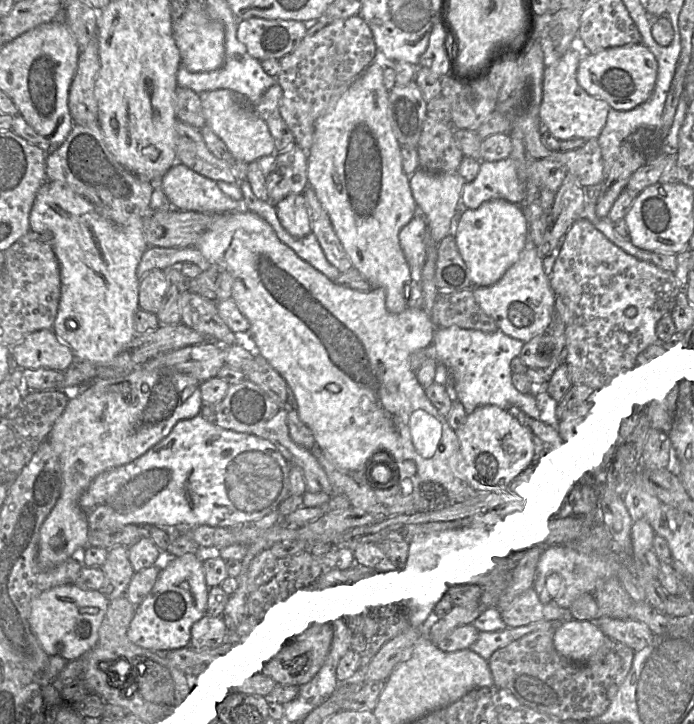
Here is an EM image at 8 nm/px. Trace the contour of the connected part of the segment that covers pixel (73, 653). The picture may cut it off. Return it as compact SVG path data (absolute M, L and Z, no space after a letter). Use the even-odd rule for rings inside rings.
M64 584L42 592L31 603L30 626L45 652L68 661L77 660L97 645L100 628L111 601L105 594Z

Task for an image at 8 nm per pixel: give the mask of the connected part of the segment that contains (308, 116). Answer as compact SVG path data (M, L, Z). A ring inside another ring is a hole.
M323 15L314 26L307 29L306 35L297 47L278 60L280 69L276 79L283 91L279 111L291 130L297 146L308 152L313 143L316 120L331 111L351 84L373 61L379 58L372 32L363 18L355 15L347 19L339 19Z

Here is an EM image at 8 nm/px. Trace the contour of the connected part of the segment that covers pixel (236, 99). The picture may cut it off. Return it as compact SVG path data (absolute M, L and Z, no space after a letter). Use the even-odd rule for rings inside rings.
M227 89L199 94L206 125L223 141L232 157L247 164L274 154L275 144L266 122L243 96Z

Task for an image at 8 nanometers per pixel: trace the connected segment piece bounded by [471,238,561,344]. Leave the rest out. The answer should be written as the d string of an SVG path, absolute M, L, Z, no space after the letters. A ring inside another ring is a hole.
M529 238L518 261L497 283L471 289L481 309L497 322L499 329L524 344L548 333L555 322L555 313L561 306L561 297L553 287L544 258L539 248Z

